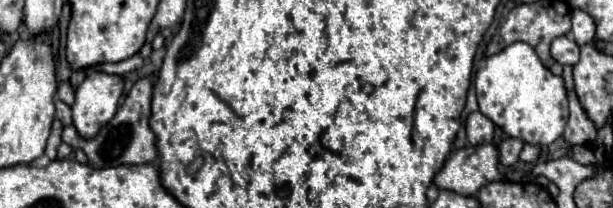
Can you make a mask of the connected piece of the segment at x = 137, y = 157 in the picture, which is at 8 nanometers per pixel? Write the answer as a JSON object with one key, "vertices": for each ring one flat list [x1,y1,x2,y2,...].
{"vertices":[[156,74,140,78,132,90,128,92,124,104,118,108,116,116,100,128,94,138,82,138,74,126,66,126,62,132,62,140,72,148,82,148,88,156,90,164,96,168,104,168,108,164,146,164,154,162,158,156,156,150,156,136,150,130,150,102,152,102,152,88,156,84]]}

